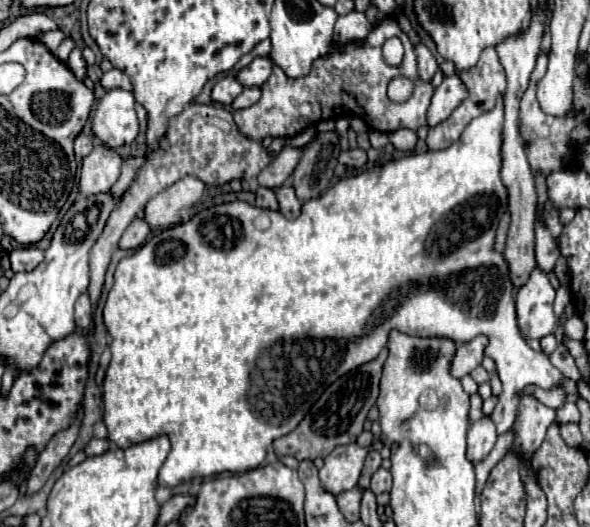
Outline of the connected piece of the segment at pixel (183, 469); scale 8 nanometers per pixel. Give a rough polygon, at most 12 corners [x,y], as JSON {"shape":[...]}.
{"shape":[[503,97],[293,221],[123,257],[103,421],[159,485],[265,461],[397,329],[561,371],[495,231]]}

